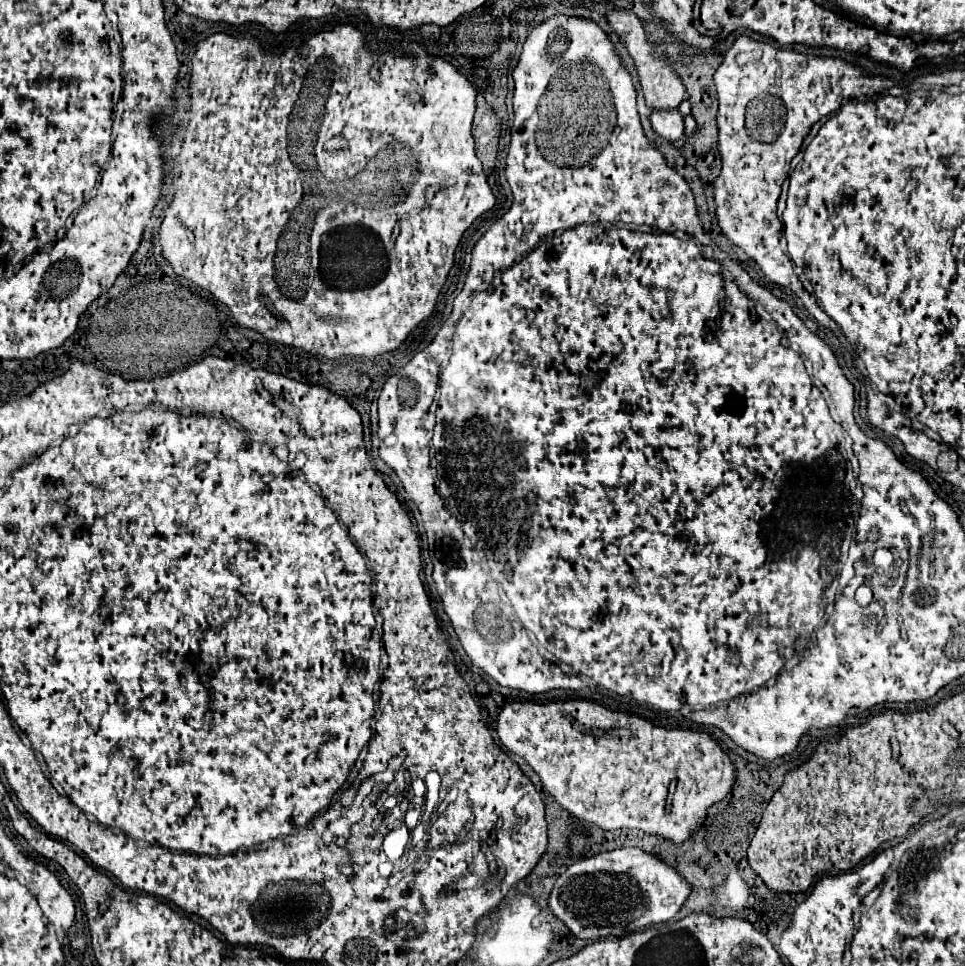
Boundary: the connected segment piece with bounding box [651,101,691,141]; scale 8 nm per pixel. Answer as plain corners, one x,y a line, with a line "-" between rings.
683,101
675,111
653,111
651,125
653,131
665,137
667,141
675,141
683,135
683,115
689,115
689,103

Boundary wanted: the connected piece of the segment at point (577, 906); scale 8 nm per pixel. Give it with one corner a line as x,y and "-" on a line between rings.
621,847
613,851
605,851
593,855
589,859
581,859
573,863
559,879
549,897
549,909
557,919
561,919
569,931
579,939
605,939
605,937
621,937
631,931
639,931
649,925
665,923
677,915
681,905
691,893
691,885
663,859
645,853
637,847

